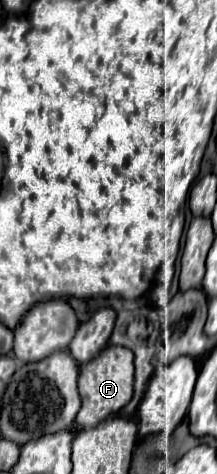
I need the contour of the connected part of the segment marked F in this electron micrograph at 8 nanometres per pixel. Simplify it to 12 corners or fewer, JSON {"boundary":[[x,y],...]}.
{"boundary":[[109,344],[79,370],[77,424],[93,428],[133,394],[133,352]]}

